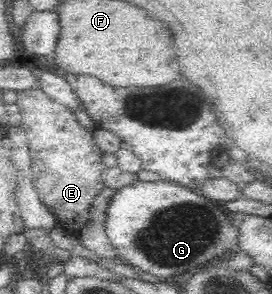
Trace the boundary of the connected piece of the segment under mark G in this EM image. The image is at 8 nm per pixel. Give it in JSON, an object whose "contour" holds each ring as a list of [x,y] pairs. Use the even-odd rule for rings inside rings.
{"contour":[[[162,179],[155,182],[138,181],[134,184],[125,186],[123,189],[117,189],[114,193],[107,208],[105,231],[112,246],[114,246],[116,251],[118,251],[118,257],[120,257],[120,260],[130,266],[130,268],[133,268],[136,272],[142,270],[142,272],[147,272],[162,278],[187,272],[194,273],[196,270],[200,270],[205,268],[205,266],[212,264],[211,262],[214,261],[214,258],[222,258],[222,260],[219,260],[218,262],[228,262],[227,260],[223,261],[223,258],[231,258],[232,260],[232,256],[236,256],[236,252],[242,250],[239,247],[239,230],[232,224],[231,219],[228,220],[228,218],[226,218],[226,214],[229,213],[225,209],[222,210],[220,206],[222,206],[222,204],[216,203],[209,198],[202,197],[197,193],[197,191],[186,188],[185,186],[174,184],[173,182],[163,181]]]}

